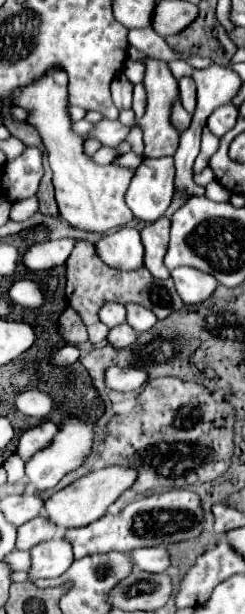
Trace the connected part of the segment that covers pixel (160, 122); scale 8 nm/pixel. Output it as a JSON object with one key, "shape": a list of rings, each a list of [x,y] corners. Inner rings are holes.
{"shape":[[[129,47],[127,53],[131,59],[141,59],[147,65],[145,71],[145,91],[147,91],[147,111],[145,115],[137,121],[139,127],[143,129],[143,141],[145,141],[145,157],[165,157],[165,155],[175,155],[177,151],[177,143],[179,143],[179,129],[171,123],[171,109],[175,105],[175,101],[179,99],[179,85],[177,79],[171,75],[167,63],[161,61],[153,61],[153,59],[145,59],[145,55],[141,55],[141,51],[133,51],[133,47]]]}

